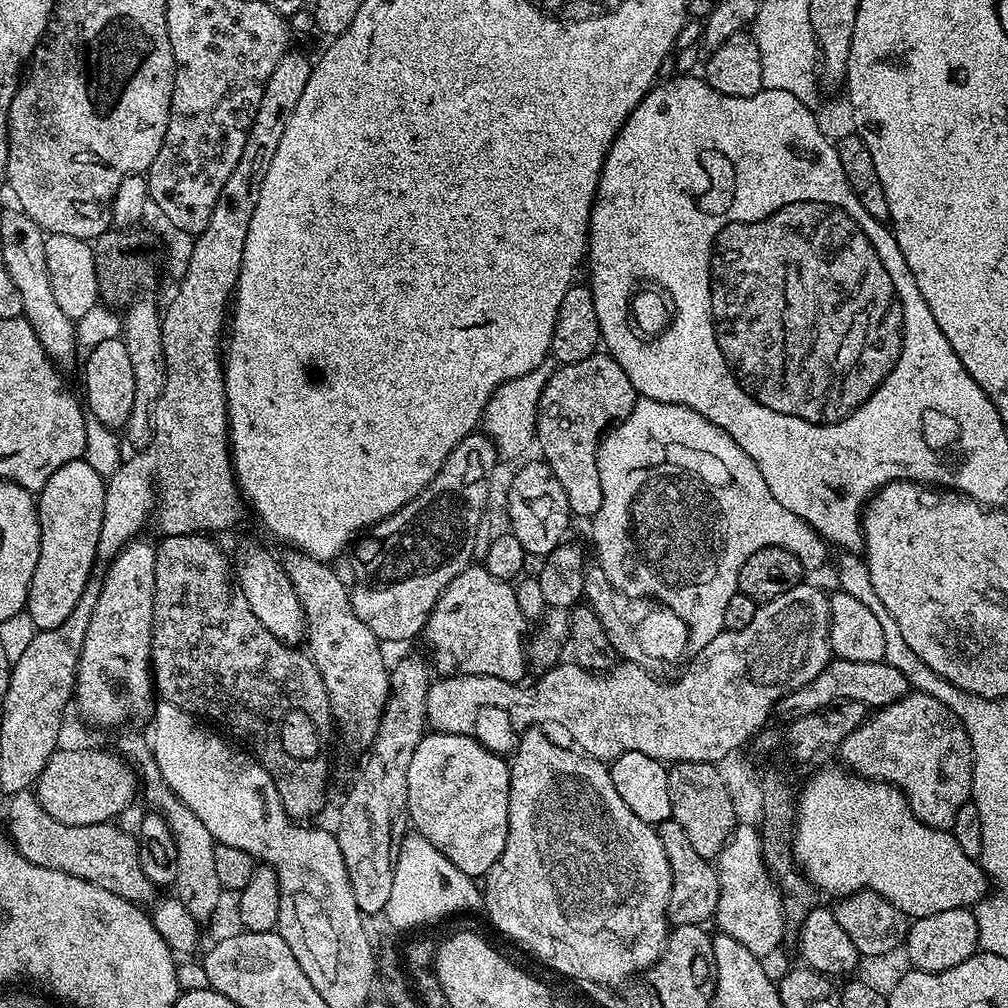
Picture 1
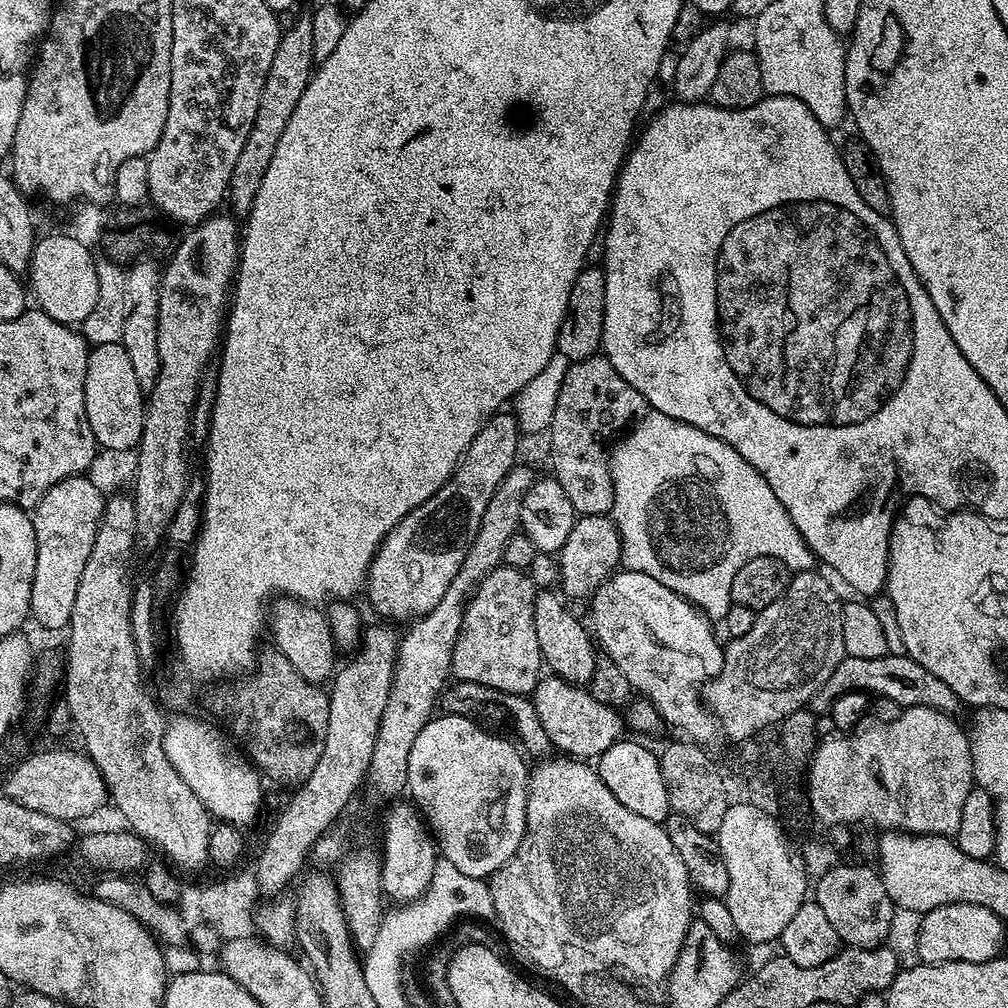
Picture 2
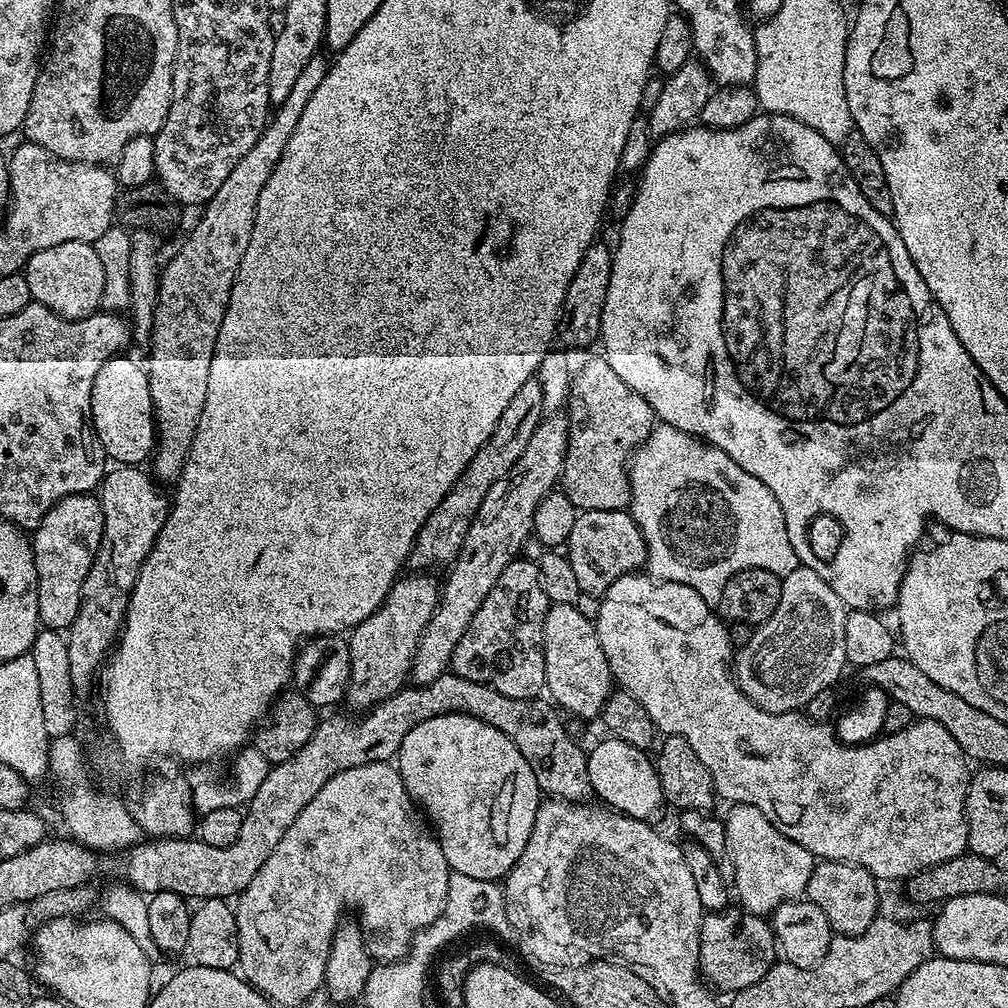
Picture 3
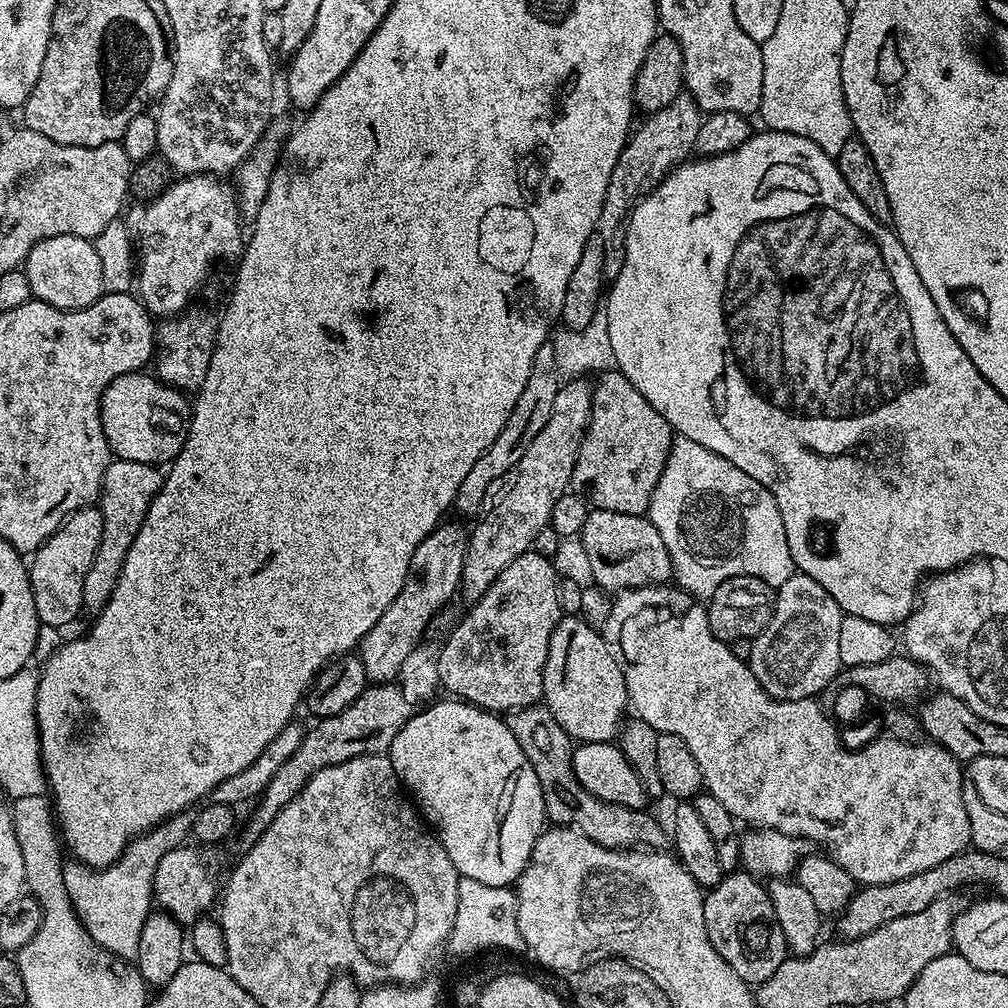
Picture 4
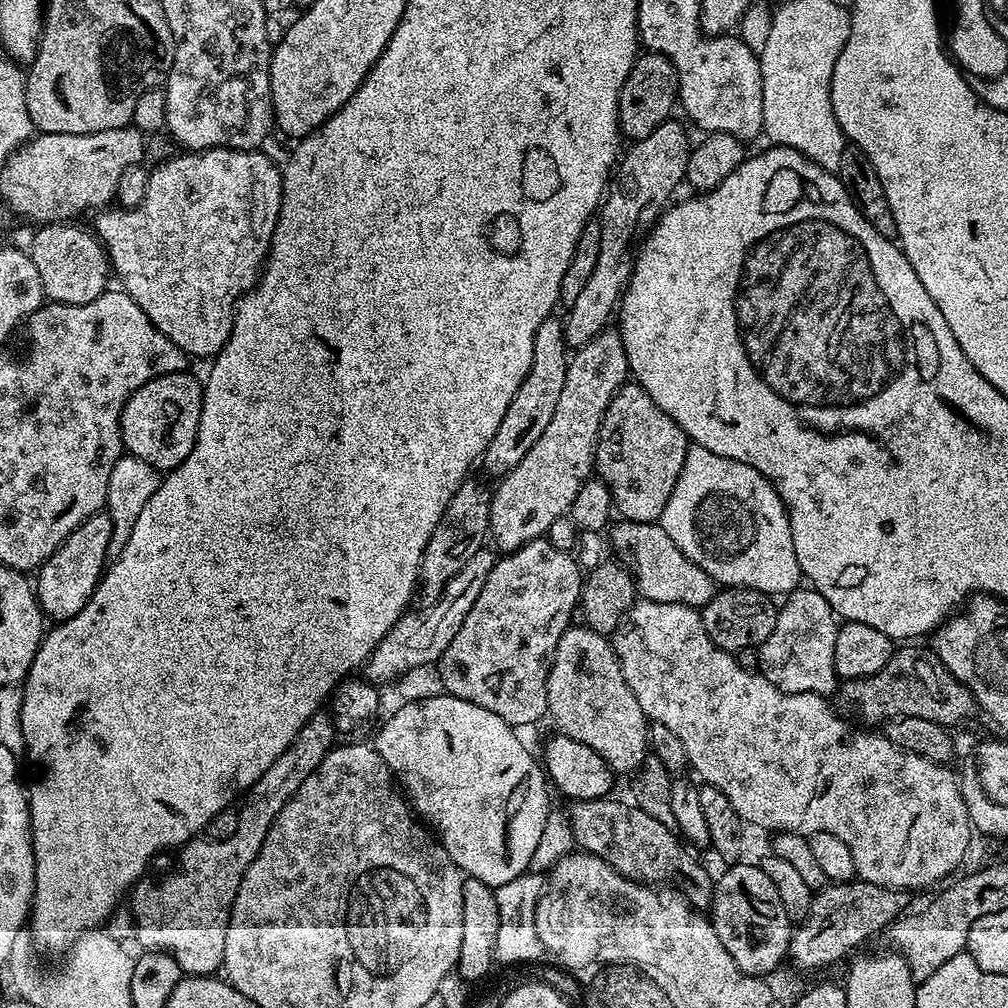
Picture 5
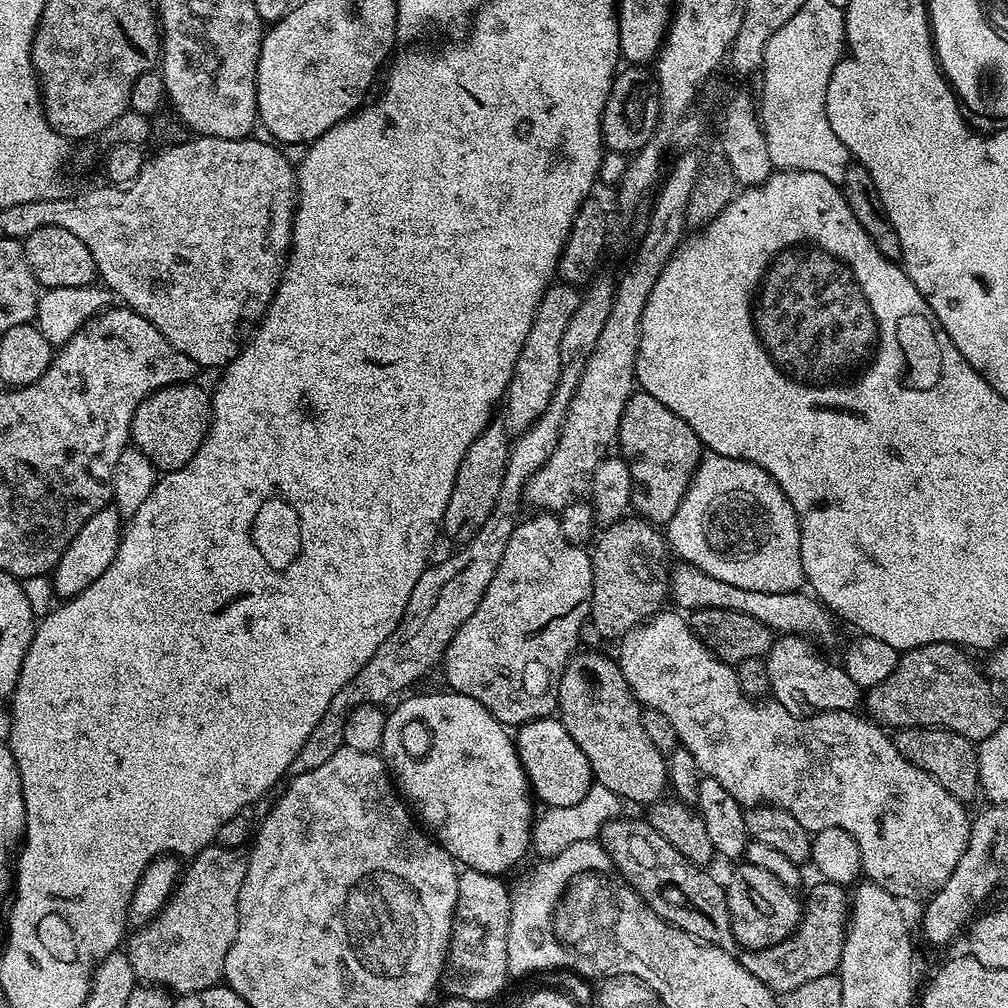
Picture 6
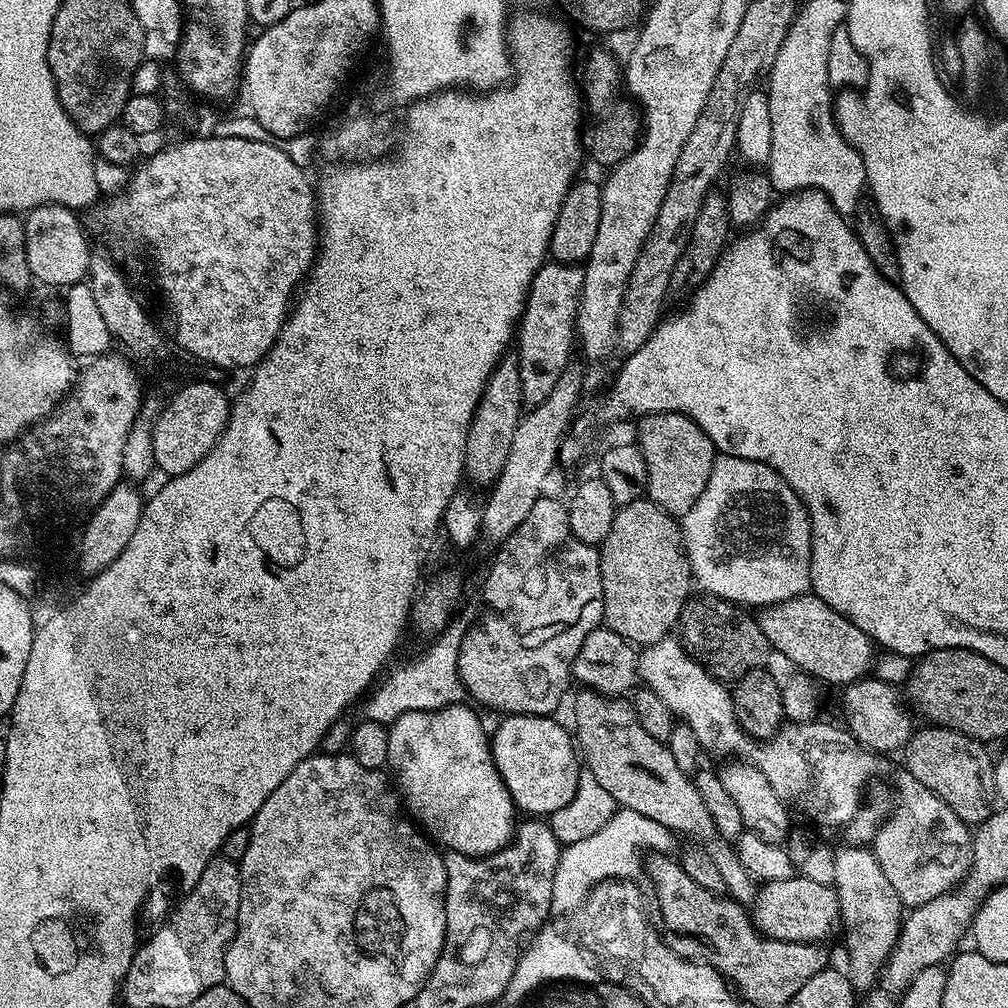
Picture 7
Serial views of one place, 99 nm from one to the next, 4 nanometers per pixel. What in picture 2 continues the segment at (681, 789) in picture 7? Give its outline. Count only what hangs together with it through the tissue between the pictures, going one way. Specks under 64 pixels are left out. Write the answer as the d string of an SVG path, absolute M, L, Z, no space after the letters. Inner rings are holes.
M539 589L534 602L534 628L538 637L540 654L555 675L561 676L568 684L584 686L594 674L597 645L593 642L583 621L574 618L565 601L551 589Z

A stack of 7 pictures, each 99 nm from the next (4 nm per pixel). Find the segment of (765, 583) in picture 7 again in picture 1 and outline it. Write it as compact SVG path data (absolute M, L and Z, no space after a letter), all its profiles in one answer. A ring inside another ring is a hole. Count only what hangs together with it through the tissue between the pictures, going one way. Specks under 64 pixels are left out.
M647 398L637 399L636 405L632 407L626 419L609 428L600 441L598 478L602 482L602 504L595 516L591 517L590 524L592 524L592 544L596 547L596 560L600 563L597 564L599 571L608 576L617 593L624 595L625 592L628 596L653 596L656 602L663 602L665 607L674 610L674 614L678 614L678 618L682 618L682 622L686 622L688 627L689 649L702 649L717 634L725 631L726 605L738 591L736 587L738 574L746 558L750 558L750 554L754 554L759 548L769 548L772 544L776 544L779 548L790 550L790 554L799 558L805 573L808 574L812 574L815 568L822 567L828 560L829 545L820 539L820 534L807 522L798 518L798 514L786 510L786 506L782 506L782 502L778 502L778 498L770 494L770 486L766 486L766 478L762 478L750 454L746 454L746 450L742 450L742 446L738 446L738 442L734 442L730 434L726 434L721 428L714 426L714 422L702 418L702 414L687 408L684 404L671 404Z

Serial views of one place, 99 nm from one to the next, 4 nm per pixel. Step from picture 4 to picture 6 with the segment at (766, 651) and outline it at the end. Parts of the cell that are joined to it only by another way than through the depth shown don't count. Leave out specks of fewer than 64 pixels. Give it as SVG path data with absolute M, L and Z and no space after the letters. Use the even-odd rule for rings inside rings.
M781 635L768 651L771 695L779 704L801 710L809 704L816 712L856 712L862 704L862 689L850 679L839 663L831 664L816 653L817 645L803 636Z

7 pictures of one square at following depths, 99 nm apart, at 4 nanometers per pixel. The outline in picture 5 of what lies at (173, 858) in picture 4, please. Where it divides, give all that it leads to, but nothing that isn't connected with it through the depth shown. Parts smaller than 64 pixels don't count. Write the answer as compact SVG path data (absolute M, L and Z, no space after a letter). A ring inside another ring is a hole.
M321 710L312 715L306 726L298 730L294 742L278 754L274 766L254 782L242 797L242 803L238 808L238 830L230 834L230 838L214 840L211 838L197 838L188 841L179 849L180 857L176 860L176 865L172 868L169 876L164 876L152 889L148 896L144 896L136 904L136 940L141 944L141 949L148 952L164 952L178 962L181 973L184 976L210 976L221 971L224 955L226 954L226 930L230 922L230 914L234 906L234 898L238 894L238 886L242 886L242 878L246 870L250 870L250 862L258 858L258 850L262 850L262 842L266 842L266 834L270 834L270 826L282 814L286 802L314 774L314 770L325 760L328 753L332 751L337 743L338 733L332 724L331 715L327 711Z

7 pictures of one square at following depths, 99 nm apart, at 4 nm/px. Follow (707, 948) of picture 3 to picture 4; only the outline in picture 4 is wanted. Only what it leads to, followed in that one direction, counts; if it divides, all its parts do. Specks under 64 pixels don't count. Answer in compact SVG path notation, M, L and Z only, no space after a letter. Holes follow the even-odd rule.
M737 870L724 875L718 886L707 889L704 897L704 921L706 934L718 950L718 954L730 967L750 986L759 986L769 980L782 966L782 962L789 959L788 943L782 934L782 926L778 926L778 918L774 914L772 899L768 896L768 889L753 873Z

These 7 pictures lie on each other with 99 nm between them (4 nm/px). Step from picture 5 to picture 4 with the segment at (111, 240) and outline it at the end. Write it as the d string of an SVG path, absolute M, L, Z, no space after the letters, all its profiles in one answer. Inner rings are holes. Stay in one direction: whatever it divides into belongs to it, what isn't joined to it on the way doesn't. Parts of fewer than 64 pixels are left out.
M212 174L185 176L169 183L163 194L147 205L148 223L138 237L138 271L134 284L138 290L140 287L139 299L153 317L171 318L185 311L191 305L188 303L195 298L196 291L203 286L216 260L239 261L246 243L245 237L240 237L242 212L238 207L235 187L224 180L227 179Z

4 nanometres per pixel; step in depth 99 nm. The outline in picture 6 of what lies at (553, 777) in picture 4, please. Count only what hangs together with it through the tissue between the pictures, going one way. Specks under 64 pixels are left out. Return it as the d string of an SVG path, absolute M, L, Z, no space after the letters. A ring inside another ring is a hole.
M647 819L608 820L601 829L598 839L612 859L612 868L620 871L629 888L642 897L654 914L681 928L695 940L706 944L728 946L733 943L732 923L728 909L728 893L701 865L691 864Z

